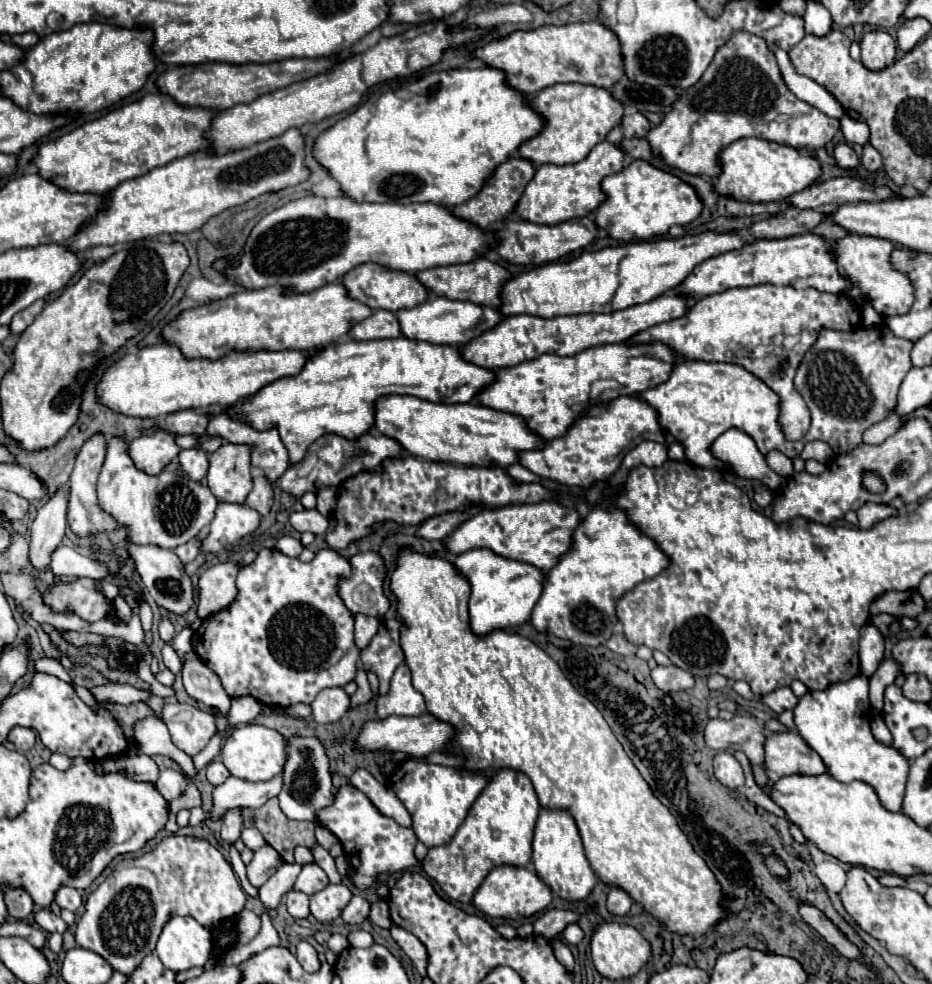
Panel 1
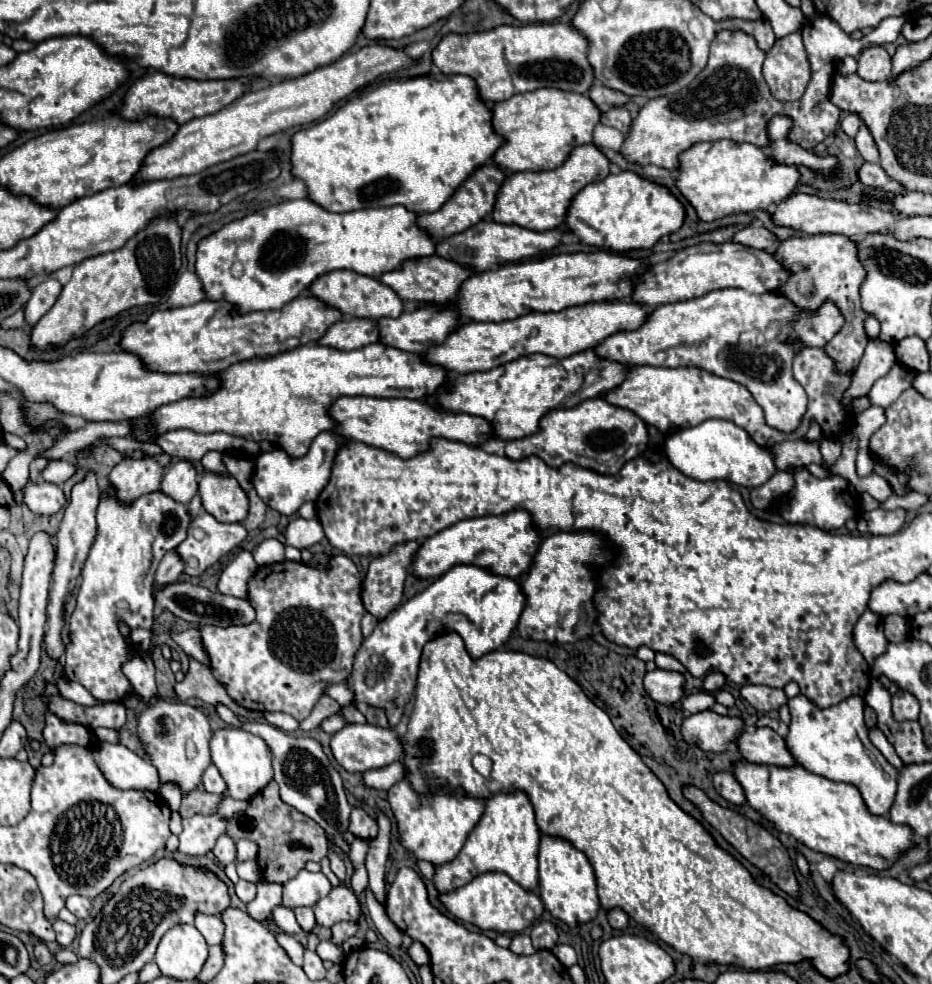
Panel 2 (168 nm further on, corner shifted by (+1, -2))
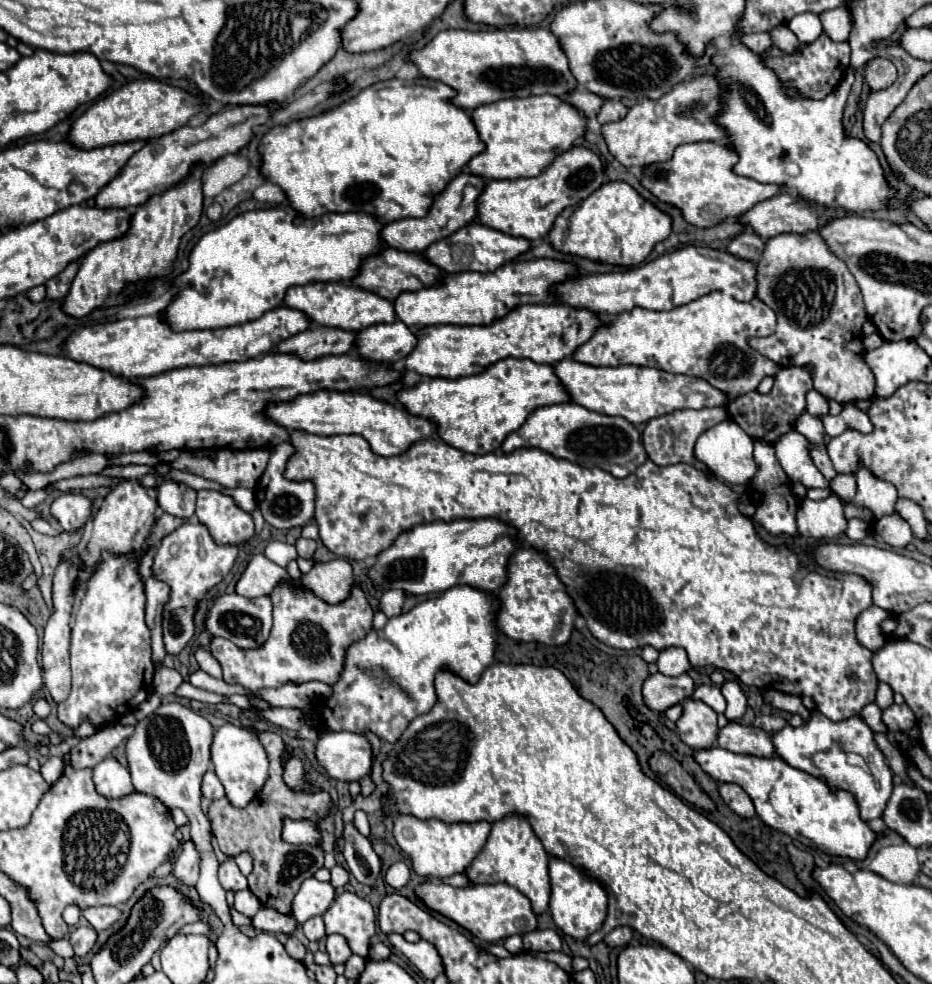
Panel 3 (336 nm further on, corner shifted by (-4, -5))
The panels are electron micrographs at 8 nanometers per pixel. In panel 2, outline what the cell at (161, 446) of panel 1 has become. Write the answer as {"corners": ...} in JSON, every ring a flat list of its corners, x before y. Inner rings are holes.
{"corners":[[158,455,158,457,144,457,144,459,122,459,118,463,110,477,108,477,108,489,116,493,116,497,130,505,140,495,154,493,160,489,164,467,170,463,170,457]]}

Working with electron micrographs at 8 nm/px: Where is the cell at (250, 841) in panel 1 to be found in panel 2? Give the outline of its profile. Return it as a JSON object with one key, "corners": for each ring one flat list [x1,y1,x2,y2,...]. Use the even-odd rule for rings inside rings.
{"corners":[[238,841,236,843,236,859,238,861,248,861,248,859,256,859,256,843,252,841]]}

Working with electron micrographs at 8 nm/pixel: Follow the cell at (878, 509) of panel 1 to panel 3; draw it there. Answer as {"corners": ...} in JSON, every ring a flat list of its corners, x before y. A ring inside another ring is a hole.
{"corners":[[889,514,889,516,881,516,871,524,869,534,881,542,881,544,889,544,895,548,905,548,911,538,911,526,899,516,899,514]]}

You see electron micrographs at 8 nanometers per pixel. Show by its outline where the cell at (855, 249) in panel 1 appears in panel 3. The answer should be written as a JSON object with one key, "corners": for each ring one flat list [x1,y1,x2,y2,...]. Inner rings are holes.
{"corners":[[819,232,807,234,781,234,771,238,765,244,763,258,757,262,757,296,777,314,777,334,765,338,751,338,749,344,771,358,779,366,813,366,813,384,815,390,825,398,831,398,839,404,847,404,851,400,871,400,875,390,875,380,871,368,865,364,865,348,863,348,863,330,861,326,867,320,865,304,859,292,859,286,849,272,847,264,829,252,825,240,821,240]]}

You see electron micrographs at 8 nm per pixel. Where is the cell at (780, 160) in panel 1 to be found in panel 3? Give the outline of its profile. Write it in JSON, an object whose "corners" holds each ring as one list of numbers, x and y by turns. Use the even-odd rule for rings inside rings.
{"corners":[[683,144,675,150,671,160,643,168,643,186,651,190,659,200,677,206,689,224,699,228,711,228,713,224,721,224,727,218,741,216,745,208,753,208,753,204,769,200,769,196,777,196,777,192,781,192,781,188,777,188,775,184,761,184,757,180,737,176,733,172,737,160,737,152,727,144]]}

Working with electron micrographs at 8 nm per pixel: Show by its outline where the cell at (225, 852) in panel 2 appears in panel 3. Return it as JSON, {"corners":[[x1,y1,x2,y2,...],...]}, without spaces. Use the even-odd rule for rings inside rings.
{"corners":[[227,856,227,860,219,866,219,880,225,890,243,890,247,888,247,878,241,874,241,870,235,864,233,856]]}

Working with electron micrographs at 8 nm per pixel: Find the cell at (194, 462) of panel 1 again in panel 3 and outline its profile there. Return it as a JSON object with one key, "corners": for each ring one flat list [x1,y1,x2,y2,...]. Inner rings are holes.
{"corners":[[165,480,157,486,157,500,163,512,179,518,191,518,195,514,195,498,197,492,183,482]]}

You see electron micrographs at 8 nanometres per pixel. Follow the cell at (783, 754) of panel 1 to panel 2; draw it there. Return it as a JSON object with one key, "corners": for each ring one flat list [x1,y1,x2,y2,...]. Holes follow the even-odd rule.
{"corners":[[756,727,750,731,746,729,736,737,736,747,740,755,750,763,780,765,780,767,796,765,784,743,784,737,780,737,770,727]]}

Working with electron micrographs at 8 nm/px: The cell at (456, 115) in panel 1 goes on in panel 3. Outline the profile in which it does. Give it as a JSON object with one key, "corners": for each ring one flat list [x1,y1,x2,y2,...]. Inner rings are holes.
{"corners":[[415,80,415,82,379,82,373,84,365,90,361,90,355,98,343,102,341,106,323,112,321,116,315,118,307,118,301,122,293,122,289,126,275,126,269,134,263,136,261,144,259,144,259,152,263,154,263,166,261,172,275,184,279,184,291,206,301,214,301,216,321,216,327,212,367,212,377,216,379,220,401,220,401,218,409,218,409,216,425,216,425,212,429,212,429,204,433,204,433,196,437,196,437,192,441,192,441,188,445,188,445,184,449,184,449,180,453,180,453,176,457,176,473,156,485,152,485,144,479,138,479,132,473,124,473,118,467,110,459,108,453,104,453,96,457,96,457,90,437,82,437,80]]}

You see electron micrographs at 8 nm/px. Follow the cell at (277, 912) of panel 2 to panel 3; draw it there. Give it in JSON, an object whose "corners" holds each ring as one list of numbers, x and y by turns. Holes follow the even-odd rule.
{"corners":[[261,906,259,912,253,916,253,926,263,930,263,932,271,932,271,934,293,934,295,932,295,922,291,914,283,914,277,912,269,906]]}

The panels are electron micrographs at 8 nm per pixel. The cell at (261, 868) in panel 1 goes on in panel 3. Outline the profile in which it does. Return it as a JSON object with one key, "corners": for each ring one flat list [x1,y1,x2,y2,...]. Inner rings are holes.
{"corners":[[249,888,235,892,235,910,245,914,245,916,255,916,257,910,261,908,261,902,257,900,257,896,253,896,253,892,249,892]]}

